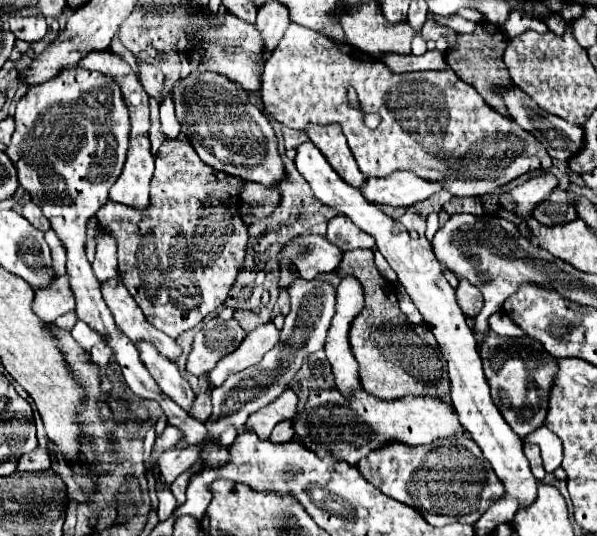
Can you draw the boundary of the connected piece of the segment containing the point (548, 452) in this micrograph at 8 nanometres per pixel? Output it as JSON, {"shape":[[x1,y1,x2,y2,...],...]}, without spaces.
{"shape":[[545,425,539,427,535,433,531,433,525,441,535,443,541,447,541,457,543,457,543,467,547,473,555,471,561,465,561,443,555,433,551,433]]}

